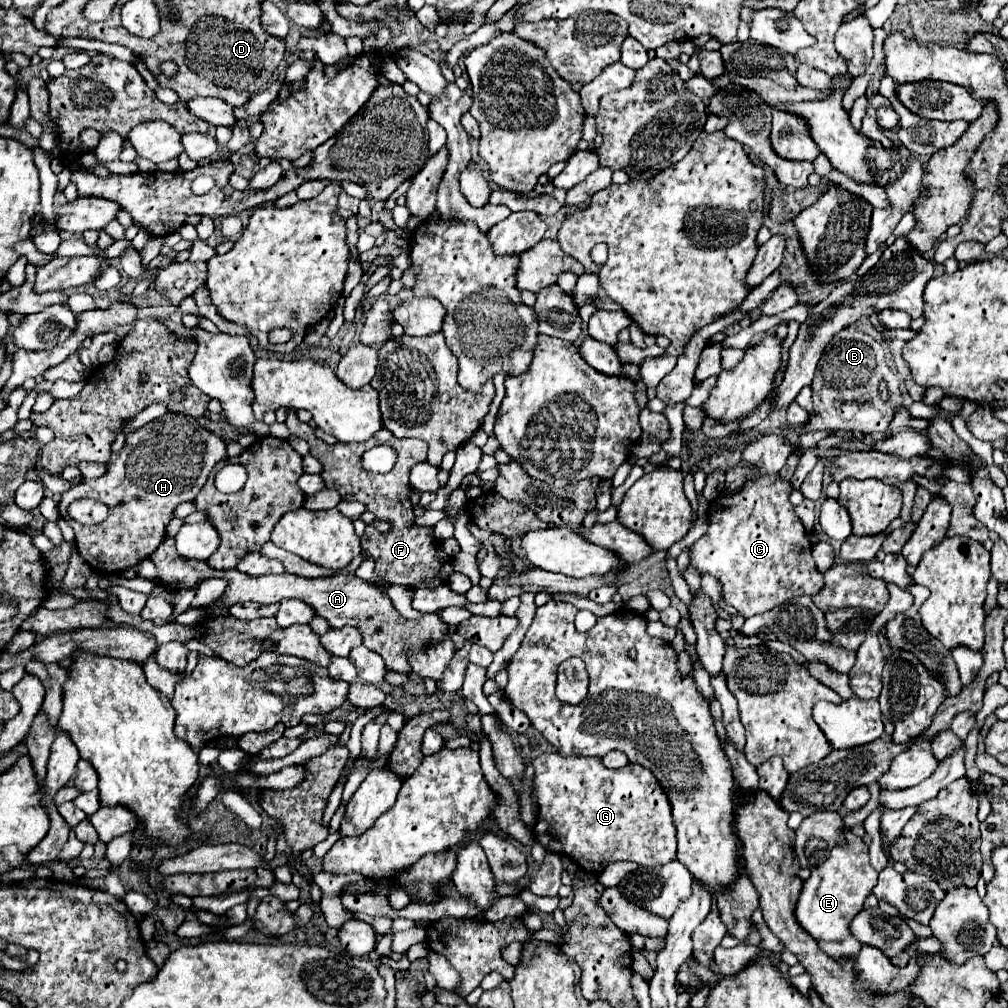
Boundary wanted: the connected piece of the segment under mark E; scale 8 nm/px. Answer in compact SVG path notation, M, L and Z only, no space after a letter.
M842 826L842 834L846 842L830 852L830 858L812 870L812 876L804 882L802 894L796 904L796 918L800 926L818 940L820 948L828 956L850 956L854 958L858 954L858 948L862 946L848 930L850 920L862 910L864 900L872 892L878 872L868 862L868 846L862 838L854 836L848 826Z

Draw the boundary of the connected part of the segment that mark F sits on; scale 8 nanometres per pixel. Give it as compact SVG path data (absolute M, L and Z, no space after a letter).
M294 410L288 412L286 426L288 426L290 434L306 440L310 444L310 454L322 462L322 466L324 466L322 478L324 478L326 488L338 490L342 500L362 502L366 506L366 510L374 514L374 520L390 522L390 530L386 534L382 534L372 525L367 525L366 538L362 540L362 550L368 556L376 558L376 572L386 574L386 578L394 584L402 584L402 586L410 586L410 588L432 588L432 586L446 584L450 580L450 574L454 572L452 558L444 554L440 542L436 544L434 530L414 524L414 512L412 512L412 502L410 502L410 492L412 492L410 470L414 464L426 460L428 448L426 448L424 440L392 438L392 446L398 450L398 462L396 462L394 470L388 474L372 474L360 466L360 454L366 448L372 448L372 444L376 444L374 440L366 442L366 444L348 444L346 454L340 454L340 452L334 452L336 446L330 446L330 444L322 442L320 438L316 438L312 426L300 422Z

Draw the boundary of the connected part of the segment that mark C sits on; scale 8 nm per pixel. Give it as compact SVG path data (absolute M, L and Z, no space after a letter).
M750 468L748 480L738 492L722 494L710 504L708 510L708 532L690 546L690 566L700 574L710 574L722 584L722 600L734 606L744 618L764 614L784 602L808 594L814 596L820 592L824 578L818 572L812 558L812 542L806 536L802 522L798 520L792 504L790 492L794 490L790 480L784 480L780 474L758 476L758 468Z

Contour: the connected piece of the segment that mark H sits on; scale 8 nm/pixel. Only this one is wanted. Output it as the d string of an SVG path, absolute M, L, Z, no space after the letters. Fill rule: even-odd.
M164 414L162 418L156 418L152 422L148 422L146 426L138 428L136 432L132 432L130 436L126 436L126 444L118 454L110 456L108 462L108 470L104 476L94 478L94 480L82 480L78 484L74 484L70 490L66 490L62 494L62 500L58 504L60 516L64 516L68 520L68 524L74 528L76 534L76 548L80 552L80 556L84 558L84 562L92 568L94 574L120 574L126 568L136 566L140 560L148 558L158 544L164 540L166 536L166 526L168 522L174 518L174 510L178 504L194 500L196 494L200 492L200 488L206 484L206 478L212 470L212 466L220 460L226 460L226 444L222 442L220 436L216 436L214 432L206 430L204 426L200 426L194 418L186 418L186 416L176 416L176 414ZM82 498L92 498L98 502L104 502L108 506L108 518L100 524L92 524L92 526L84 526L78 520L70 518L68 508L72 502L82 500Z

